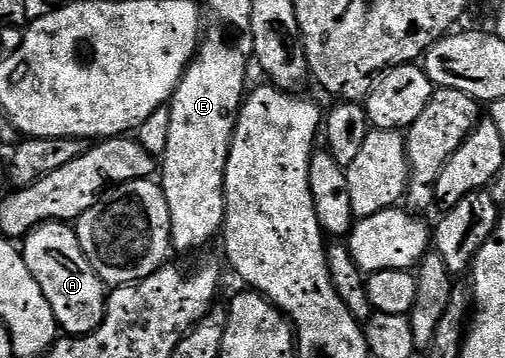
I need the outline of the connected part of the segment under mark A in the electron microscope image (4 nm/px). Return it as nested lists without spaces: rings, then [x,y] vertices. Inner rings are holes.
[[[50,222],[34,228],[24,237],[23,255],[27,270],[31,270],[39,290],[51,302],[58,329],[65,336],[86,336],[101,325],[107,307],[107,286],[87,262],[76,231],[68,223]]]

